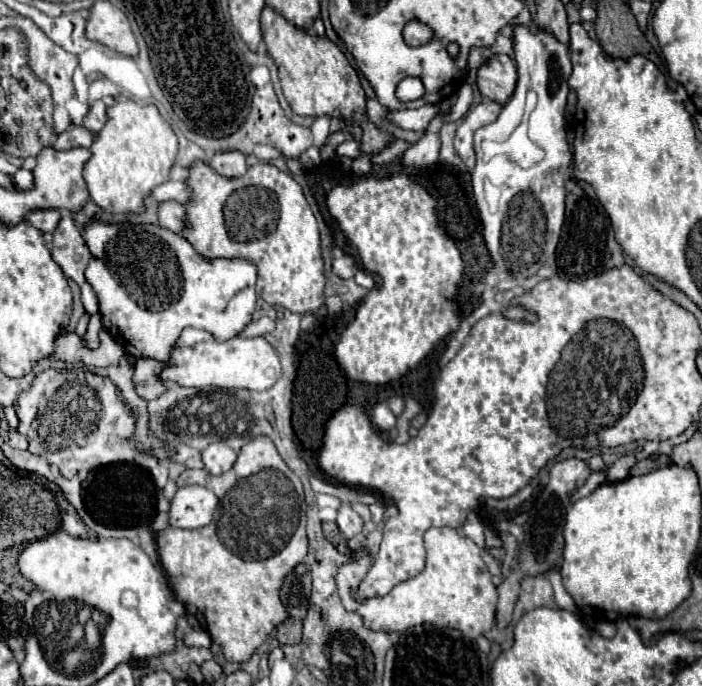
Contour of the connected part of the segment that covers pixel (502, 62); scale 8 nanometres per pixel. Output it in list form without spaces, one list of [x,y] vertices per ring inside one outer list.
[[[493,55],[487,65],[483,65],[477,73],[477,85],[483,97],[505,105],[515,91],[517,67],[515,61],[507,55]]]

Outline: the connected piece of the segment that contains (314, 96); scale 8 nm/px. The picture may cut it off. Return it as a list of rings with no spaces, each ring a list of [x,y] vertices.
[[[265,7],[261,13],[261,29],[263,41],[267,41],[267,51],[273,57],[275,65],[279,67],[281,89],[293,113],[307,117],[331,115],[343,119],[347,125],[359,125],[363,129],[361,135],[363,153],[383,151],[391,143],[393,137],[383,129],[377,129],[377,125],[369,121],[365,103],[367,99],[361,89],[357,71],[349,65],[347,57],[335,43],[331,43],[325,37],[317,37],[295,29],[269,7]]]

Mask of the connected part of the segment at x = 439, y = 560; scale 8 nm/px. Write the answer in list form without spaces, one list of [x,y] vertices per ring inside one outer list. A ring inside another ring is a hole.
[[[431,527],[425,533],[425,549],[427,549],[425,569],[415,579],[409,579],[393,587],[385,597],[371,597],[357,601],[351,595],[353,567],[361,567],[361,559],[369,559],[365,553],[359,559],[353,559],[353,563],[341,567],[337,575],[337,589],[345,609],[357,611],[369,629],[383,629],[387,633],[389,631],[403,633],[409,627],[431,623],[447,629],[457,629],[471,639],[485,635],[495,623],[497,589],[481,559],[481,549],[469,537],[461,537],[461,529],[437,529],[437,527]]]

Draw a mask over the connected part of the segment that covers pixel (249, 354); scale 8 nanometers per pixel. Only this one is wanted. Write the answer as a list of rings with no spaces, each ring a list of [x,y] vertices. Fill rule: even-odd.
[[[185,329],[171,351],[169,367],[163,369],[161,379],[165,383],[177,383],[183,387],[219,387],[219,389],[253,389],[265,391],[277,383],[281,377],[281,363],[275,349],[263,339],[243,339],[233,337],[225,343],[215,341],[207,331]]]

